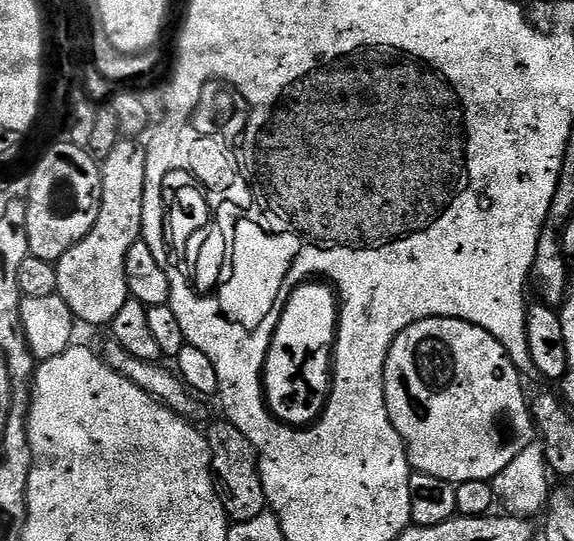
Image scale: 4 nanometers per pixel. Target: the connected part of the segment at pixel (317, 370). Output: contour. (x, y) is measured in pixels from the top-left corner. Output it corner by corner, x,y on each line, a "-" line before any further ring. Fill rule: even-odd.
327,275
299,279
297,289
293,289
285,305
285,313
281,313
281,323
289,337
287,359
269,359
263,363
263,377
271,379
275,385
281,385
281,389
303,391
307,387
323,387
319,404
313,411
314,418
306,424
311,431
315,431
315,427
323,427
323,419
327,419
325,413
331,411
331,399
335,399
335,379
339,379
337,336
343,323
339,323
339,315
331,315
331,319
327,319
327,311
323,311
323,307
343,307
343,295
339,295
339,287
335,287
-
295,307
299,307
299,323
295,323

